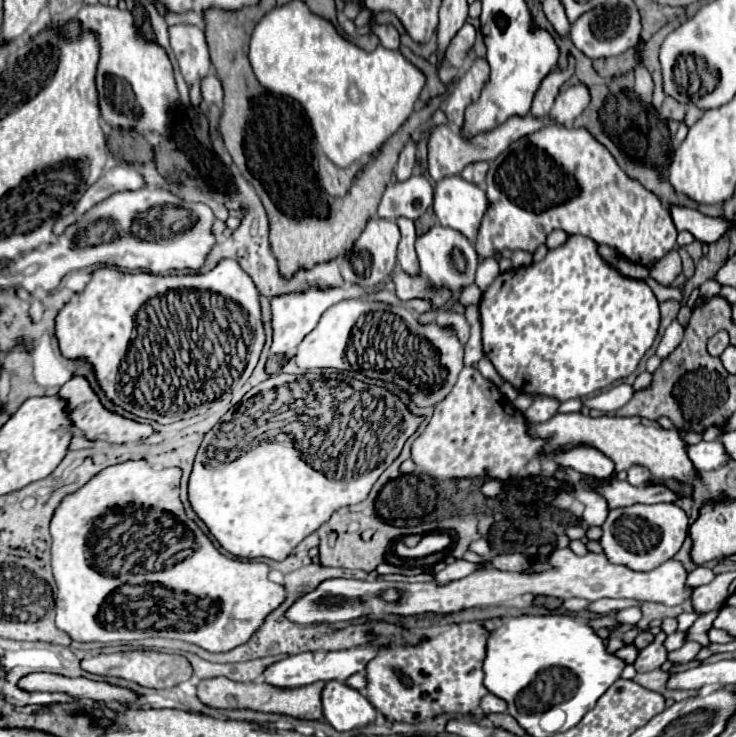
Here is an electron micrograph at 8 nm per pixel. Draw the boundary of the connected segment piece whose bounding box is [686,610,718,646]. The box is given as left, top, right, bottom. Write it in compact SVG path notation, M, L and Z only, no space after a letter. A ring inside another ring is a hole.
M718 610L710 612L708 616L704 616L704 614L698 616L698 620L686 630L686 640L694 640L694 642L698 642L698 644L702 644L702 646L708 646L708 644L710 644L710 640L708 640L708 630L712 628L712 622L714 622L716 614L718 614Z

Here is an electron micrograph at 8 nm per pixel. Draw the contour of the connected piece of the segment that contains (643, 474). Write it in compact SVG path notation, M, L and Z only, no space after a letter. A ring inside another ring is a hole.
M632 466L630 470L628 470L628 482L632 484L632 486L642 486L642 484L646 484L650 480L650 472L644 468L644 466Z

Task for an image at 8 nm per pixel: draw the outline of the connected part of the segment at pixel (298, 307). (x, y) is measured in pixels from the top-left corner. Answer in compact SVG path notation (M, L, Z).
M346 282L344 286L336 286L336 288L320 288L320 286L312 286L306 288L302 292L290 292L290 294L280 294L280 296L272 296L270 298L270 310L272 310L272 346L270 352L272 354L282 354L282 356L290 356L294 354L296 346L300 344L300 340L318 324L320 316L324 314L324 310L340 300L346 298L360 298L364 294L362 288L352 286L350 282Z

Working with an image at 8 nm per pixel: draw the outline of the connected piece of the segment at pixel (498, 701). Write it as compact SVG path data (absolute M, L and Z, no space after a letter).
M486 694L480 702L480 708L484 714L490 714L490 712L506 712L506 706L504 706L504 700L502 698L496 698L494 694Z

